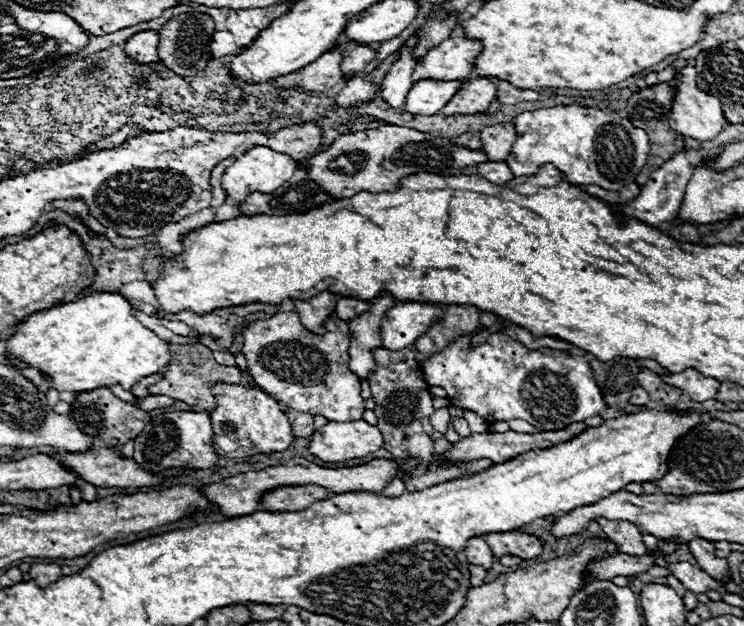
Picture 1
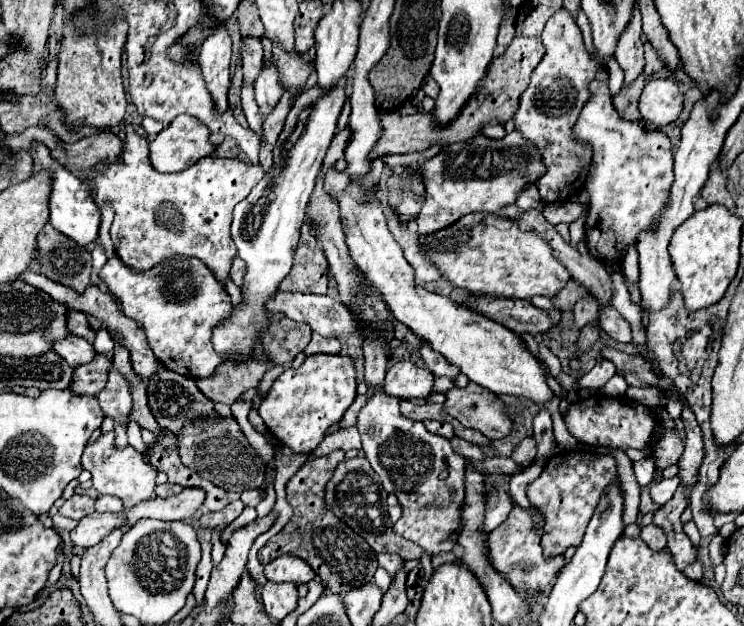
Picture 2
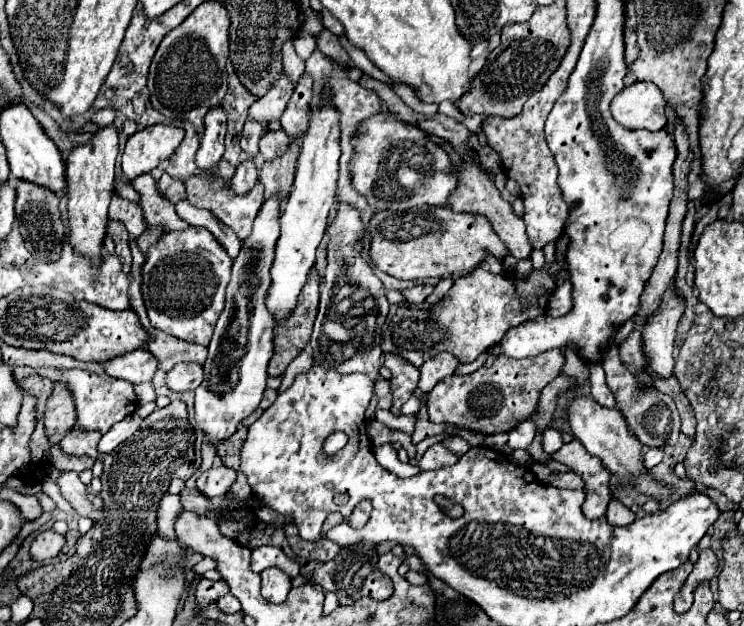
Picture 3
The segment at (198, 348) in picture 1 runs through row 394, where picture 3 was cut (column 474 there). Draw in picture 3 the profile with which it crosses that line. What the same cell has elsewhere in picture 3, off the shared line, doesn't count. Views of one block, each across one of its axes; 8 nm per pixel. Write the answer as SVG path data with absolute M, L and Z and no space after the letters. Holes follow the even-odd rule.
M470 160L462 164L464 170L458 170L460 174L460 182L458 182L458 190L452 192L452 198L450 198L450 206L454 210L462 210L462 212L478 212L482 216L486 216L490 220L490 224L494 226L494 232L500 236L500 240L506 244L506 248L510 250L510 254L518 260L524 260L524 258L530 258L532 254L532 244L528 242L528 234L526 234L526 226L524 226L524 220L518 218L512 210L512 206L502 200L498 188L494 186L494 182L490 180L490 176L486 176L486 172L478 170Z

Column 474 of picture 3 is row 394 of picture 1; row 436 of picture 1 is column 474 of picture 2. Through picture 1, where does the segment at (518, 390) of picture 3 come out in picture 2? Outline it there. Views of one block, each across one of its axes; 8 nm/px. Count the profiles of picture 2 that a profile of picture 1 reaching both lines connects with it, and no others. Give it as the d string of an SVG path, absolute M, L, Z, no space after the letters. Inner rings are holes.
M470 382L466 388L448 390L446 396L448 400L444 408L450 416L460 420L462 426L474 428L490 440L498 440L510 434L512 422L504 414L504 408L496 394L490 390Z

